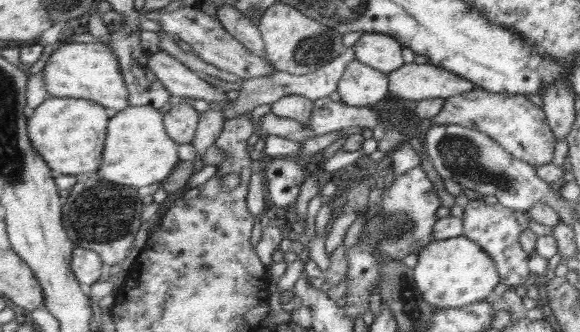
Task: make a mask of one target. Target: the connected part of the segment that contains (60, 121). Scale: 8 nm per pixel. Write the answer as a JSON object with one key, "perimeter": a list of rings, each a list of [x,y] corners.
{"perimeter":[[[50,97],[27,118],[29,142],[51,170],[70,176],[96,173],[101,163],[110,116],[111,111],[92,100]]]}

